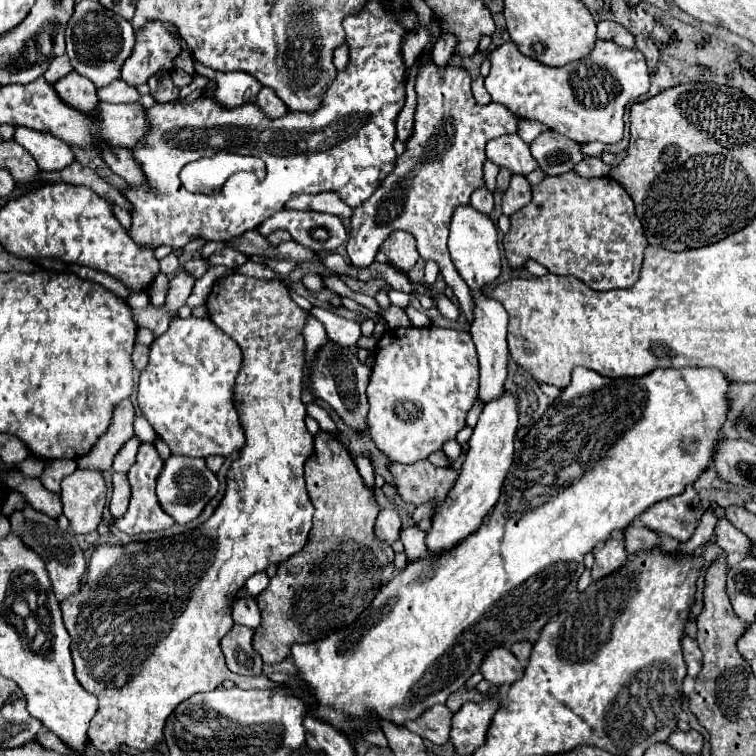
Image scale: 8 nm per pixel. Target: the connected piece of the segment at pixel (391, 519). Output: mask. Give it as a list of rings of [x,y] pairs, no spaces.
[[[381,510],[375,524],[375,536],[387,544],[393,544],[401,532],[401,518],[395,510]]]

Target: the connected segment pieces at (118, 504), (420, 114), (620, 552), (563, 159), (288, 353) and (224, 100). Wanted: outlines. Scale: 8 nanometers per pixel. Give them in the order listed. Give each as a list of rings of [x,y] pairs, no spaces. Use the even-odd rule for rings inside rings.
[[[113,474],[113,496],[109,502],[109,510],[115,518],[125,514],[125,508],[129,504],[129,480],[125,474]]]
[[[423,50],[417,58],[419,70],[415,78],[417,108],[413,134],[405,142],[405,152],[397,156],[393,172],[383,180],[381,188],[373,192],[361,208],[353,208],[351,234],[347,242],[347,254],[353,266],[367,266],[373,262],[381,242],[395,230],[405,230],[415,236],[417,250],[423,260],[435,260],[449,288],[459,298],[461,312],[473,320],[473,300],[465,280],[461,280],[449,250],[447,232],[453,210],[469,204],[473,190],[485,186],[483,164],[487,162],[485,144],[491,138],[517,134],[519,118],[503,104],[481,106],[471,94],[471,76],[457,66],[439,68],[431,60],[431,52]]]
[[[609,538],[605,544],[597,544],[597,548],[593,550],[593,556],[595,556],[595,564],[593,564],[595,580],[613,574],[627,562],[625,546],[623,546],[623,542],[619,542],[615,538]]]
[[[551,130],[537,136],[537,140],[533,140],[529,146],[533,158],[539,162],[539,168],[549,176],[571,172],[573,166],[583,160],[579,144]]]
[[[241,274],[217,278],[205,306],[209,310],[209,318],[227,336],[231,336],[243,352],[243,366],[237,376],[235,396],[247,442],[241,456],[231,464],[227,492],[213,516],[191,534],[175,534],[149,542],[133,540],[123,546],[95,546],[79,592],[61,602],[63,622],[73,638],[71,652],[75,676],[85,690],[99,698],[99,710],[87,732],[89,742],[107,754],[113,754],[123,746],[135,750],[153,748],[163,740],[167,716],[183,700],[197,692],[215,690],[227,678],[247,690],[273,690],[283,686],[267,680],[265,676],[233,674],[225,664],[219,642],[235,624],[231,604],[245,582],[269,564],[281,564],[297,554],[309,538],[313,504],[307,496],[303,466],[307,458],[315,454],[315,448],[313,436],[305,428],[307,412],[301,402],[301,380],[305,370],[303,326],[309,314],[293,302],[285,282],[257,280]]]
[[[199,64],[197,74],[215,78],[217,90],[213,96],[219,104],[229,106],[229,108],[237,106],[237,104],[255,102],[259,90],[261,90],[261,82],[257,82],[253,76],[249,76],[245,72],[215,72],[215,70],[209,70],[203,64]]]

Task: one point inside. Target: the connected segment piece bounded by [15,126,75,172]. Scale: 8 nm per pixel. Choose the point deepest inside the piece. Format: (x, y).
(52, 155)

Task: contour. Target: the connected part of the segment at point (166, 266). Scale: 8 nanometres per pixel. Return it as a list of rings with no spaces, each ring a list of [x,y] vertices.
[[[171,252],[161,260],[161,272],[163,274],[173,274],[177,270],[179,270],[179,256],[177,256],[177,252]]]

